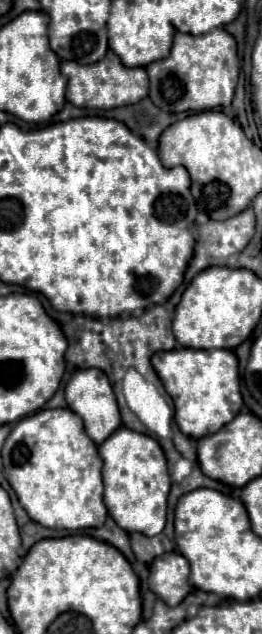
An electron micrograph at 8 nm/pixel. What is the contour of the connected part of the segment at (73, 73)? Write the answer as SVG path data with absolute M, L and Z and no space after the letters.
M113 51L93 65L79 65L75 61L61 61L61 75L67 77L67 95L65 99L75 107L87 109L113 109L123 105L133 105L147 97L147 73L143 67L125 67Z

